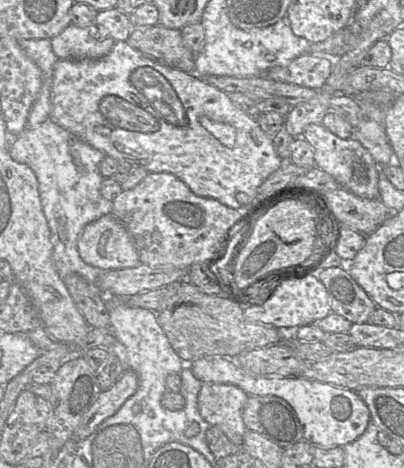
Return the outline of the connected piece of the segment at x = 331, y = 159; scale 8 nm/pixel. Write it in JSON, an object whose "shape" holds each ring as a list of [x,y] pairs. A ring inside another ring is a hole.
{"shape":[[[321,123],[306,126],[302,138],[313,148],[315,166],[331,175],[342,188],[361,198],[379,198],[379,165],[359,141],[353,138],[342,139]]]}

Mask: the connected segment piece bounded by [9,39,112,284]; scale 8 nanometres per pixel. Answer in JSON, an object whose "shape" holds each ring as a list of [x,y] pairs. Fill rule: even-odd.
{"shape":[[[18,39],[18,43],[41,70],[42,86],[30,110],[27,127],[10,140],[9,154],[14,161],[28,165],[36,175],[42,210],[50,229],[52,260],[57,273],[62,279],[70,273],[76,273],[95,284],[100,271],[106,270],[84,263],[78,253],[77,242],[87,224],[112,212],[112,201],[106,200],[100,193],[104,178],[99,171],[99,163],[106,155],[49,118],[53,69],[58,60],[52,50],[51,40]]]}

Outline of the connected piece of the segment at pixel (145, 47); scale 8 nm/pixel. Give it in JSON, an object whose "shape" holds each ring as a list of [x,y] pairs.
{"shape":[[[159,23],[134,27],[126,42],[158,62],[187,73],[195,72],[196,54],[184,45],[178,29],[166,28]]]}

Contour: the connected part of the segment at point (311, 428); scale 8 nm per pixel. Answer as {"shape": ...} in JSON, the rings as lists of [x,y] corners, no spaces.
{"shape":[[[203,357],[187,365],[201,383],[233,384],[248,396],[273,395],[282,398],[294,409],[303,428],[303,439],[313,446],[343,447],[358,439],[371,421],[368,407],[355,391],[302,376],[257,376],[235,365],[229,358]]]}

